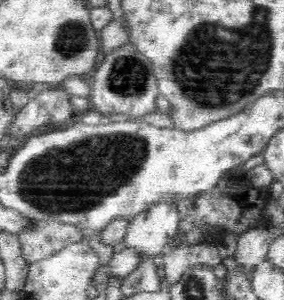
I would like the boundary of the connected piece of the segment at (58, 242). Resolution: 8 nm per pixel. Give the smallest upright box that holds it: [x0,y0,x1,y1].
[18,221,84,264]

